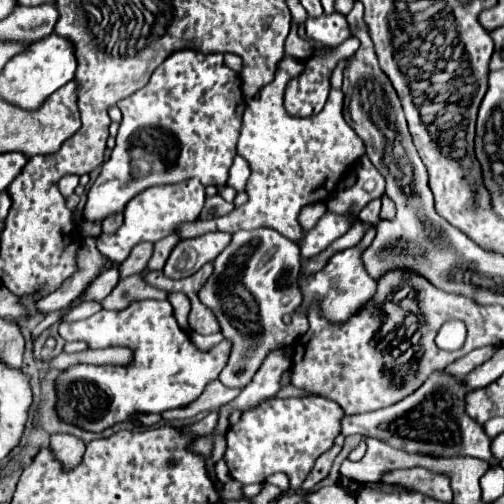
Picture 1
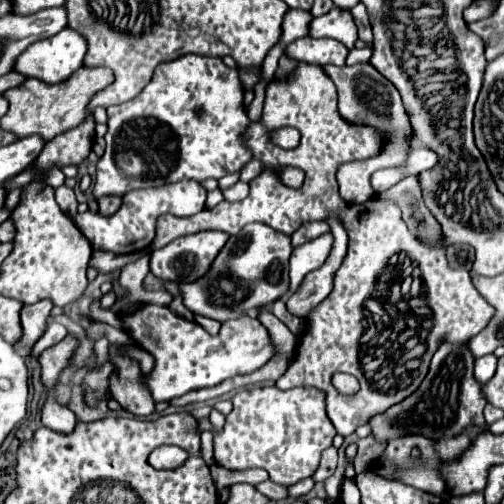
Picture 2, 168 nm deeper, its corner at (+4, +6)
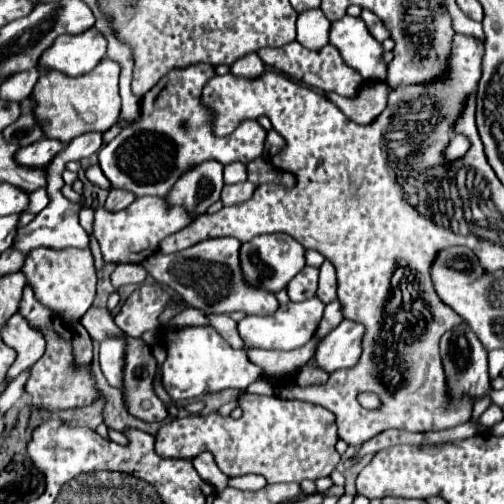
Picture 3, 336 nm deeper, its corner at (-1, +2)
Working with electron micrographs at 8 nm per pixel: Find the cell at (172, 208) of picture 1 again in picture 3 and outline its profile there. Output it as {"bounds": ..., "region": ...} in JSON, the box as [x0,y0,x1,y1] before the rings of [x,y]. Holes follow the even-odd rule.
{"bounds":[95,196,193,264],"region":[[[143,196],[137,198],[131,206],[127,206],[121,212],[107,212],[105,208],[95,210],[95,238],[99,240],[103,260],[109,264],[127,264],[127,262],[137,262],[141,264],[147,260],[151,254],[157,252],[159,242],[193,222],[185,210],[171,210],[163,198],[151,198]]]}

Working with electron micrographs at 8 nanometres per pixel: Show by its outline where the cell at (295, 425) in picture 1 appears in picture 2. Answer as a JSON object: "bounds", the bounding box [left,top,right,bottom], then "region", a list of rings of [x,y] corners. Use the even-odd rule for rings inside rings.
{"bounds":[214,388,334,486],"region":[[[318,388],[242,390],[232,398],[234,410],[226,416],[222,434],[214,434],[214,460],[230,470],[264,468],[270,480],[282,486],[310,478],[320,454],[332,446],[334,424],[326,414],[326,394]]]}

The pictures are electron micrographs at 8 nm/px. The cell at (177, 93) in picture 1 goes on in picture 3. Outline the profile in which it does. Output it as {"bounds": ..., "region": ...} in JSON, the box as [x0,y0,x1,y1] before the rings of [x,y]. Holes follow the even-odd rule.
{"bounds":[99,64,267,198],"region":[[[203,64],[189,66],[187,70],[171,70],[171,74],[161,80],[155,100],[153,94],[143,96],[141,116],[99,150],[99,168],[113,188],[125,188],[135,196],[163,198],[179,174],[187,172],[189,166],[197,166],[205,160],[217,160],[221,164],[247,164],[263,156],[267,134],[255,120],[243,122],[227,138],[217,138],[213,134],[213,116],[209,114],[209,108],[201,104],[201,90],[211,76],[215,76],[213,66]]]}

